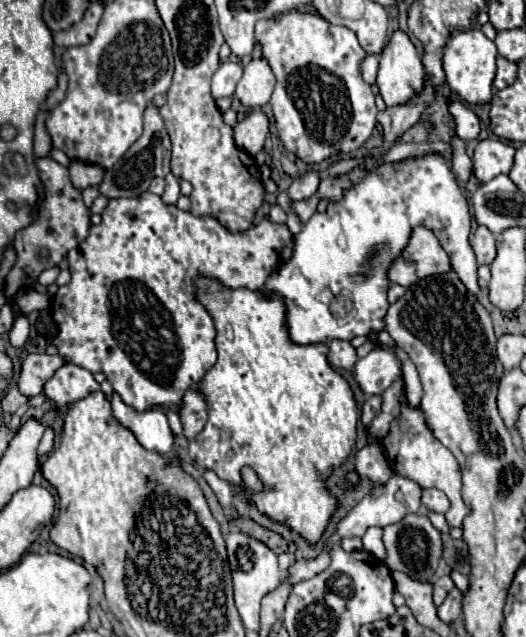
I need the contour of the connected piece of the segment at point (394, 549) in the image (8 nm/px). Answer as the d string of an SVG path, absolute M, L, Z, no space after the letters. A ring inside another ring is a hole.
M409 514L401 522L383 528L383 544L387 548L385 564L395 572L405 572L415 580L431 580L443 552L441 536L425 514Z

